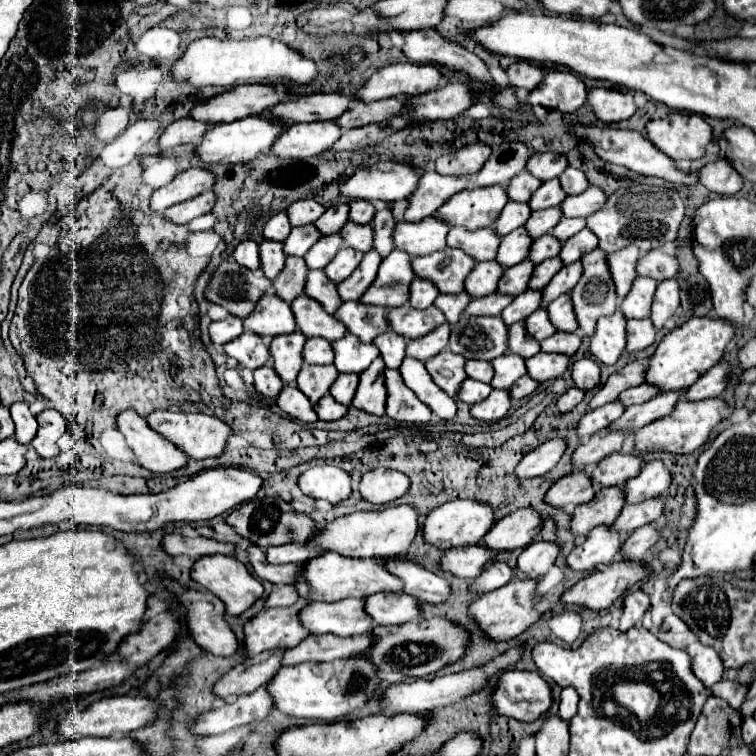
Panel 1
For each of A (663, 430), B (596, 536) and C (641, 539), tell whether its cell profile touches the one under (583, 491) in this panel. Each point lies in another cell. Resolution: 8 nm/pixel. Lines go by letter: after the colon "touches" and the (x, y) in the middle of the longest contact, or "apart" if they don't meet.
A: apart
B: apart
C: apart

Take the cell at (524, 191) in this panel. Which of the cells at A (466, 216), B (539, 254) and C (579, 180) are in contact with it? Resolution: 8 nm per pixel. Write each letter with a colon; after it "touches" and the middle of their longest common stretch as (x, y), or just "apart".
A: touches (507, 193)
B: apart
C: apart

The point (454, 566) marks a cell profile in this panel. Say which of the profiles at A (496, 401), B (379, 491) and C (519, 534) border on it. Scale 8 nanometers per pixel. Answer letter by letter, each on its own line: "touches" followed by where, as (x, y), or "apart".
A: apart
B: apart
C: touches (487, 548)

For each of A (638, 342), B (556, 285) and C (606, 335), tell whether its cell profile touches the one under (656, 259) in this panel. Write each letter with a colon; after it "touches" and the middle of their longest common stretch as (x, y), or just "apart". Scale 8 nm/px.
A: apart
B: apart
C: apart

